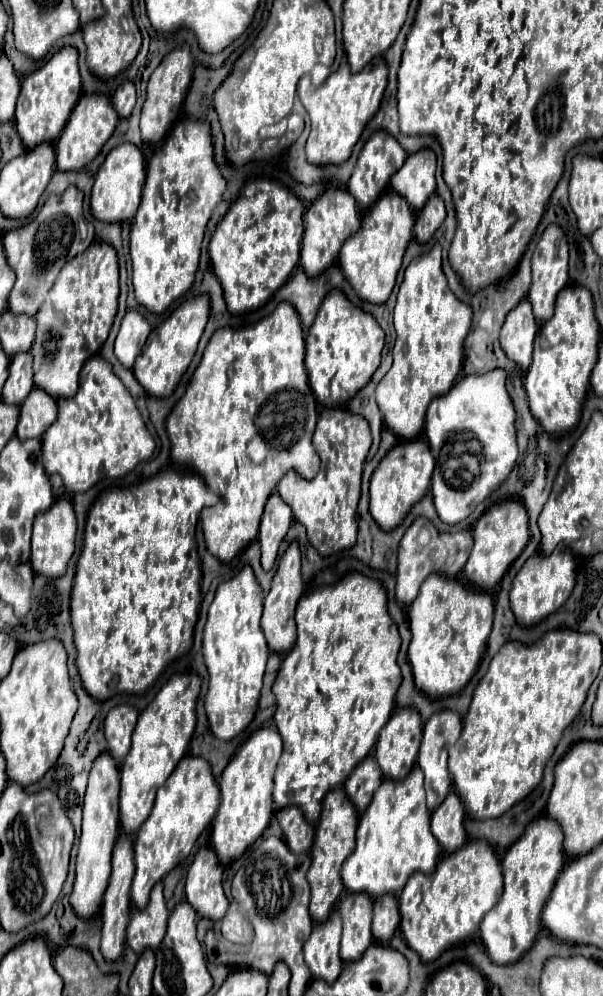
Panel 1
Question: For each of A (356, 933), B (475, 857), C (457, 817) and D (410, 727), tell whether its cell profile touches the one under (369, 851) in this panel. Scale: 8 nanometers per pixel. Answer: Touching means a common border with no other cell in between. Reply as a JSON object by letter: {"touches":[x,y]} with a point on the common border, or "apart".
{"A":{"touches":[360,892]},"B":{"touches":[422,873]},"C":{"touches":[434,836]},"D":{"touches":[400,778]}}

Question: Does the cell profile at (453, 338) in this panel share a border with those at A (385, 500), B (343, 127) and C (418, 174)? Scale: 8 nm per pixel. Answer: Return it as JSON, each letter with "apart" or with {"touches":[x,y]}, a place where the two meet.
{"A":{"touches":[410,440]},"B":"apart","C":"apart"}

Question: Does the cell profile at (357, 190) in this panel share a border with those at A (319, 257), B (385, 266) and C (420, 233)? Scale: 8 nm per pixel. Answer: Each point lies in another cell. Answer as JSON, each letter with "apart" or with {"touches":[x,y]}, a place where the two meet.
{"A":{"touches":[354,199]},"B":{"touches":[376,200]},"C":"apart"}

